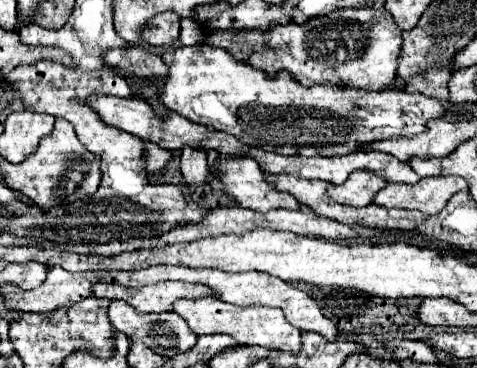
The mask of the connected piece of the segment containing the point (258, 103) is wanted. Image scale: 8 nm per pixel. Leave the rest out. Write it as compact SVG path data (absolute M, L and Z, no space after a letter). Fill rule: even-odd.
M204 43L188 49L168 49L162 55L168 67L160 103L182 117L230 133L250 147L268 149L280 155L334 157L358 151L358 145L390 137L414 137L426 129L426 121L446 117L450 101L436 101L422 93L336 89L332 85L314 85L304 89L288 73L274 79L264 77L250 65L240 65L224 49L212 49Z

